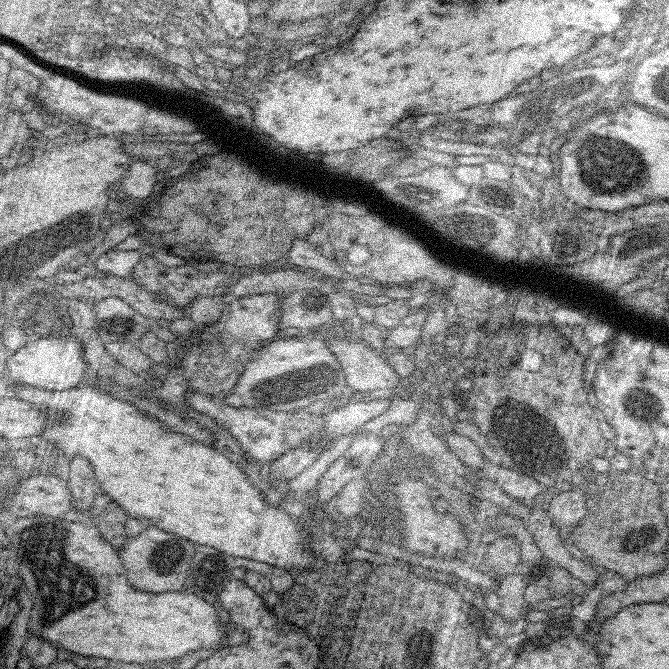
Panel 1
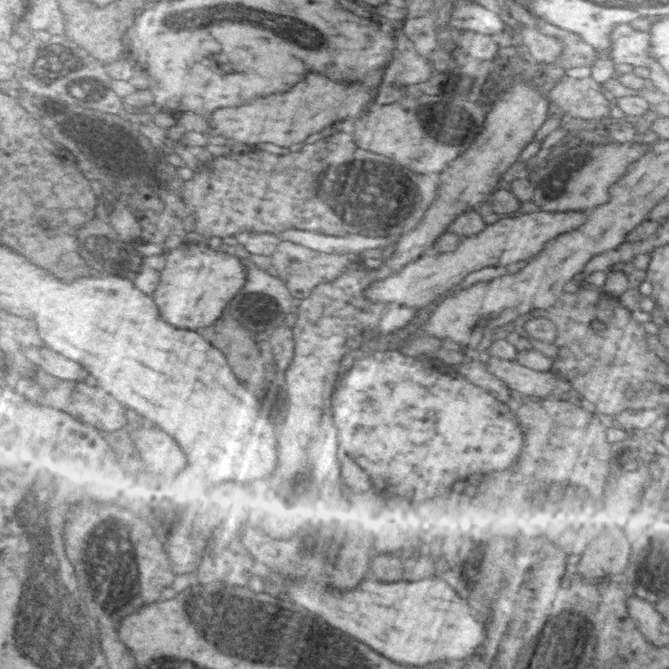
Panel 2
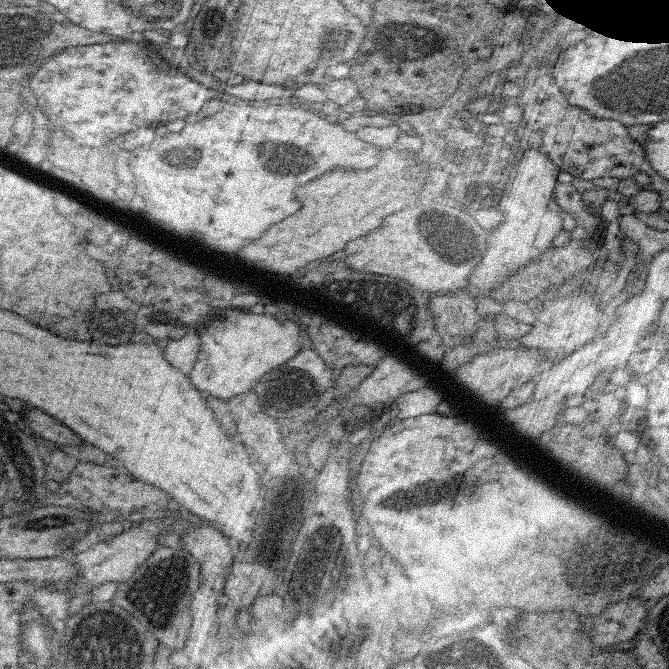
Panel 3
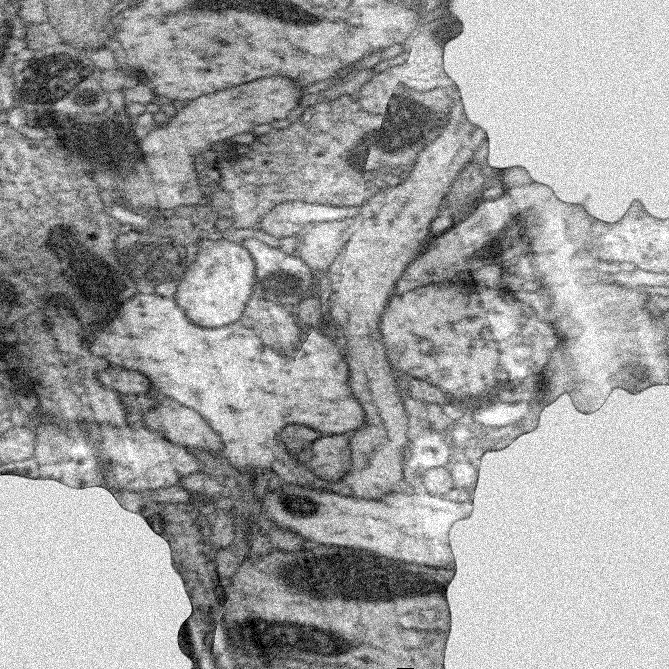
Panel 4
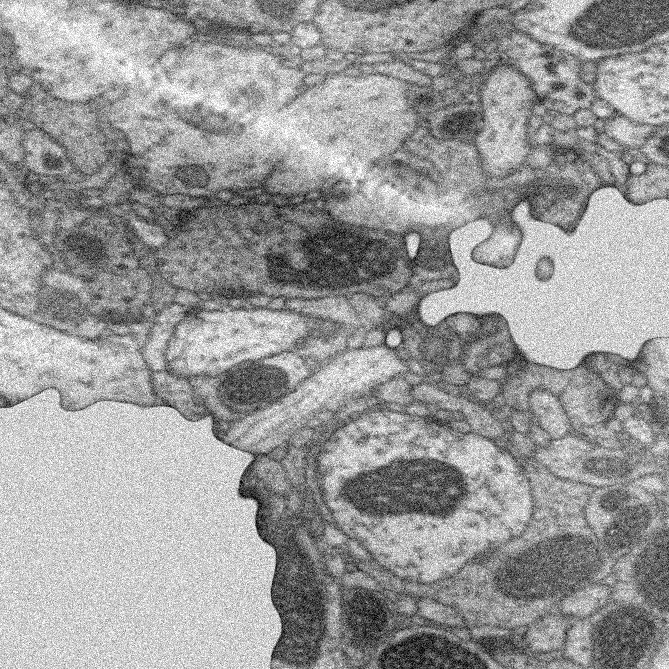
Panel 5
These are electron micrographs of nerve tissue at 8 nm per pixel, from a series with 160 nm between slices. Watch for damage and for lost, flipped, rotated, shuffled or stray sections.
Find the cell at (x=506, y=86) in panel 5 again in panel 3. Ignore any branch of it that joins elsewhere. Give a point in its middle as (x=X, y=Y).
(x=532, y=217)

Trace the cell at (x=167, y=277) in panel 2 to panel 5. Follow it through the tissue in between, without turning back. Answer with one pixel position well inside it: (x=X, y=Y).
(x=207, y=343)

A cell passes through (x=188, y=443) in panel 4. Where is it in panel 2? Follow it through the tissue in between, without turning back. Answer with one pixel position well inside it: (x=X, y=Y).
(x=160, y=452)

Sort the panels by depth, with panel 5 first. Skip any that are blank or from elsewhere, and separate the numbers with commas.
5, 3, 2, 4, 1

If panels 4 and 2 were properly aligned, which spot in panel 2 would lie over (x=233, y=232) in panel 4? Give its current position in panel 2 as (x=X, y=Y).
(x=210, y=244)

